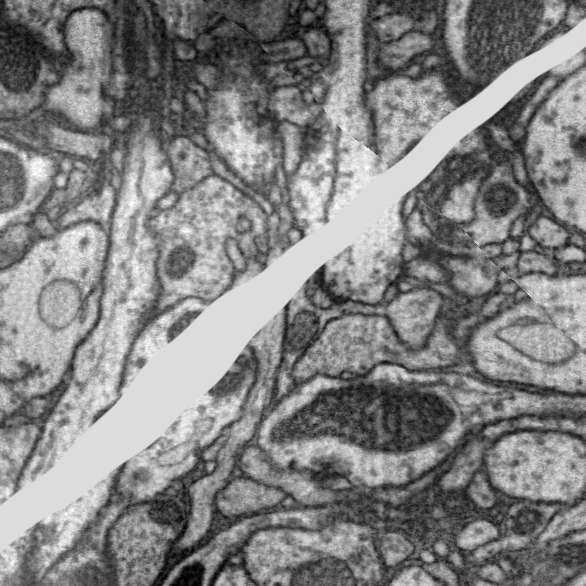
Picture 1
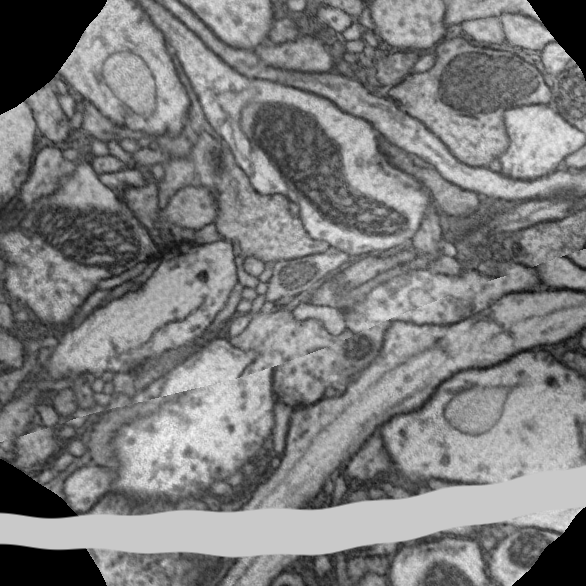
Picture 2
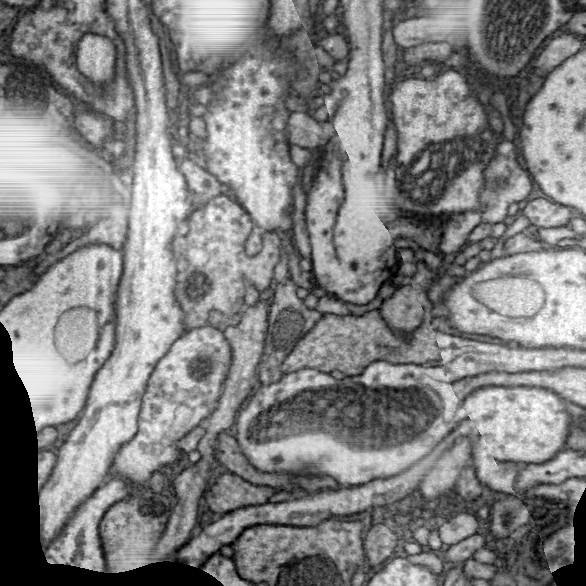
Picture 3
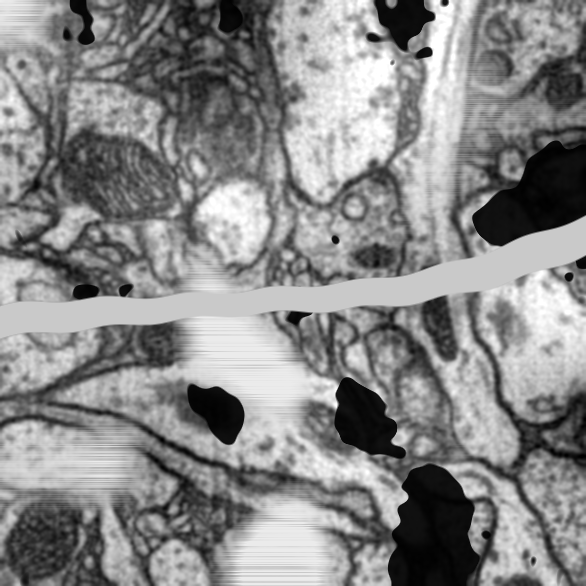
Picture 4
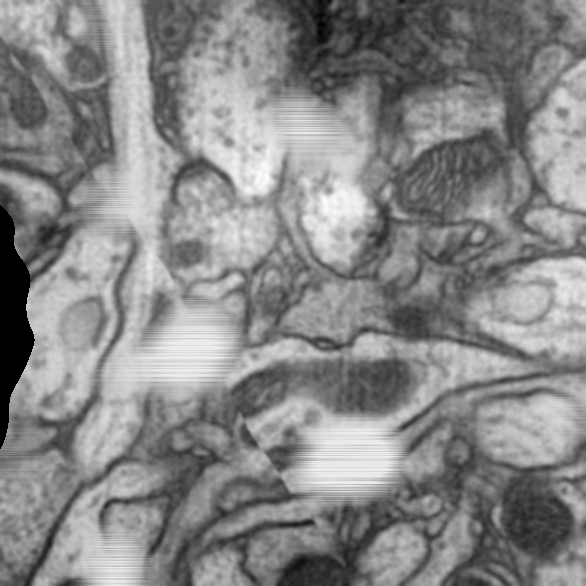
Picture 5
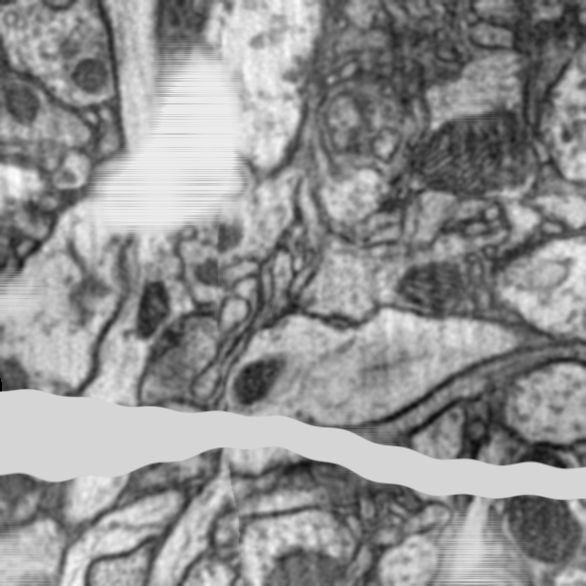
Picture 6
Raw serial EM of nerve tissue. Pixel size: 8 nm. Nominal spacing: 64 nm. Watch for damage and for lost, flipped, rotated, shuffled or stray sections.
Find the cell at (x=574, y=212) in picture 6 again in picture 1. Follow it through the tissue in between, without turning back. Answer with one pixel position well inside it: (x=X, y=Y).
(x=546, y=231)

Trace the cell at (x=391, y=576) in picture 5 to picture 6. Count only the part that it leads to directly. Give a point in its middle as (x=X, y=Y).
(x=406, y=570)

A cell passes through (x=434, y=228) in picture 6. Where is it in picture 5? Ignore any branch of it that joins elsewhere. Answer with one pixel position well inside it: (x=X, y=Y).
(x=403, y=265)

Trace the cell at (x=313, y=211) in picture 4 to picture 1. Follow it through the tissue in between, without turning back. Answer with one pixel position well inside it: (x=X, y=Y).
(x=191, y=266)

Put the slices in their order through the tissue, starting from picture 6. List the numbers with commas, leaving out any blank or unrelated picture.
6, 4, 5, 2, 3, 1

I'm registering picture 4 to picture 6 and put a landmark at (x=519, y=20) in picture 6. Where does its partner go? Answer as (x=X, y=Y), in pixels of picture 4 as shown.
(x=66, y=46)

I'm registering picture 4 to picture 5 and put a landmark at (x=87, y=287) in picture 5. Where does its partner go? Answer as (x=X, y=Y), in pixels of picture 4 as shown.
(x=511, y=292)

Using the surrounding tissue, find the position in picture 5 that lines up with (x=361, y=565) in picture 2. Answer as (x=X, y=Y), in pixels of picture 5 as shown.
(x=79, y=167)

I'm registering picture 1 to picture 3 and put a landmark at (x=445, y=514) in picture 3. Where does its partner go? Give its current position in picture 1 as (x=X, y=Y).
(x=461, y=521)

